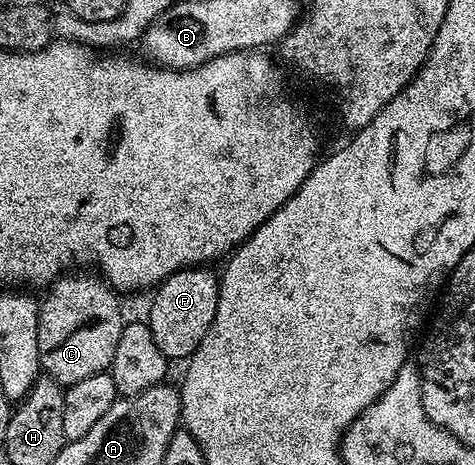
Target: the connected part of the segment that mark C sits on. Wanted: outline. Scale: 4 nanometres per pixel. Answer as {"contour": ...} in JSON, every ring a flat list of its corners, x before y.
{"contour":[[66,273,49,284,47,291,38,309,41,370,64,389,84,377,109,372,124,326,115,288,94,273]]}

